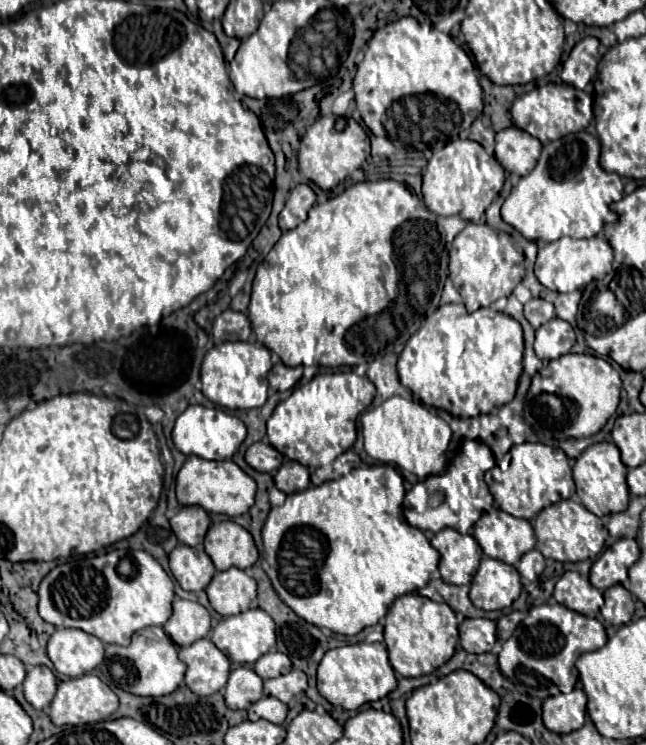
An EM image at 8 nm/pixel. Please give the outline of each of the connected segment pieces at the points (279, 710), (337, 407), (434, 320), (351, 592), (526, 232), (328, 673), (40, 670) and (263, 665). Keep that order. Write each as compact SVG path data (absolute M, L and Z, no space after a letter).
M262 697L260 701L256 701L254 705L247 710L248 719L252 721L252 711L256 713L256 717L266 719L270 723L280 725L286 719L288 707L284 703L280 703L276 697Z
M353 370L320 373L292 395L278 403L268 419L268 441L288 459L306 467L328 465L336 455L348 451L356 441L356 419L376 395L376 387L368 377L358 377Z
M448 278L445 283L440 307L426 317L424 325L408 339L404 351L400 353L398 377L400 383L408 387L420 403L436 409L446 409L456 417L476 417L482 413L490 413L514 399L518 377L522 373L524 337L520 323L504 313L508 297L500 297L492 305L470 313L464 307L463 299L451 280Z
M364 465L336 481L292 493L284 505L272 507L262 527L264 571L280 599L306 623L328 627L340 635L356 635L364 627L376 625L396 597L426 587L430 573L438 569L440 553L420 529L404 521L404 495L404 479L394 467Z
M586 131L566 135L558 141L548 141L542 147L542 155L538 159L536 169L532 173L528 173L526 177L520 177L518 185L512 189L512 193L504 201L502 219L506 223L510 223L516 231L520 231L530 241L550 243L564 235L576 237L576 239L598 235L602 231L604 223L614 223L618 219L616 213L610 211L610 203L620 201L624 195L622 179L616 173L604 171L598 163L598 157L600 157L600 141Z
M356 643L330 649L318 665L318 691L334 707L356 711L364 703L378 701L396 689L396 675L384 643Z
M32 667L24 679L24 697L32 707L46 711L52 703L52 695L56 695L58 681L48 667Z
M268 651L266 655L262 655L256 663L254 663L254 671L262 677L262 679L272 679L276 675L284 675L292 669L292 663L288 659L288 655L280 653L280 651Z

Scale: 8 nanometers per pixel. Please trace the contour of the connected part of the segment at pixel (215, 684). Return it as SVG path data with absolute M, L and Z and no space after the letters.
M208 637L192 643L190 647L182 647L180 649L180 661L184 661L188 665L188 669L186 669L186 685L196 695L214 695L228 681L230 661L228 661L228 657Z

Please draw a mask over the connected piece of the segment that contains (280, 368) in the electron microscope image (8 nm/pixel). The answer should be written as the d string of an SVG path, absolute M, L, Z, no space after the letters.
M276 363L268 373L268 383L272 391L288 391L302 377L302 367L288 367L284 363Z

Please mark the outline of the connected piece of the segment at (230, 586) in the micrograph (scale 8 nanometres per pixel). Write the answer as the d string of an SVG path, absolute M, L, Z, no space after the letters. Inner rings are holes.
M232 567L212 577L206 593L216 613L224 617L238 615L248 611L256 599L256 581L246 571Z

